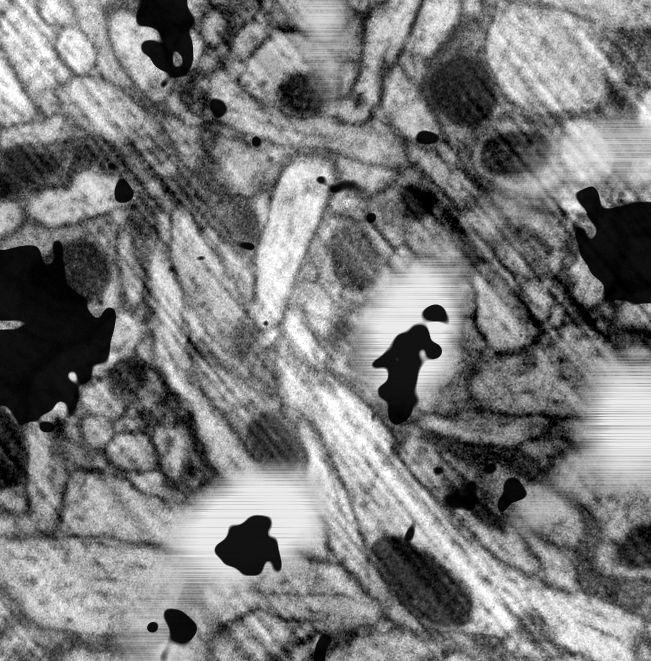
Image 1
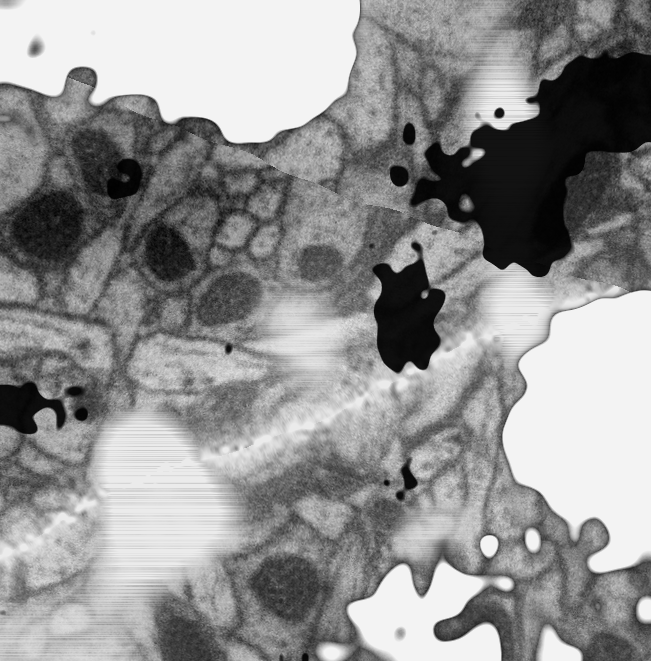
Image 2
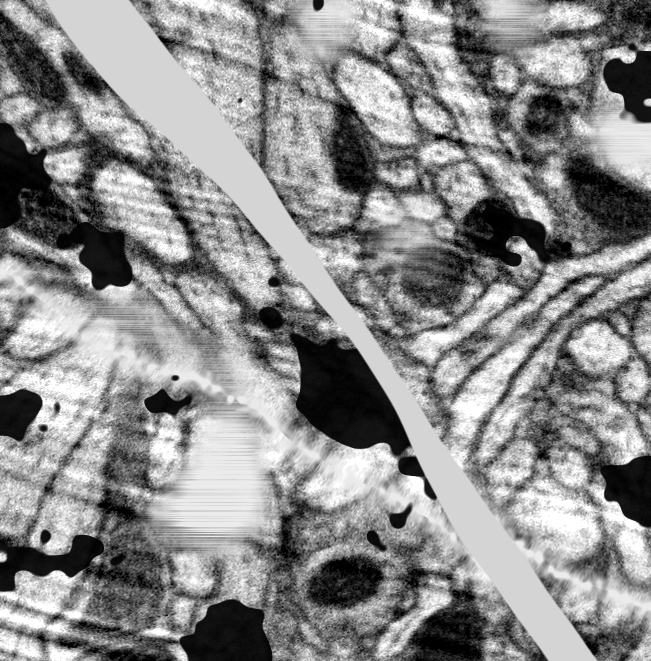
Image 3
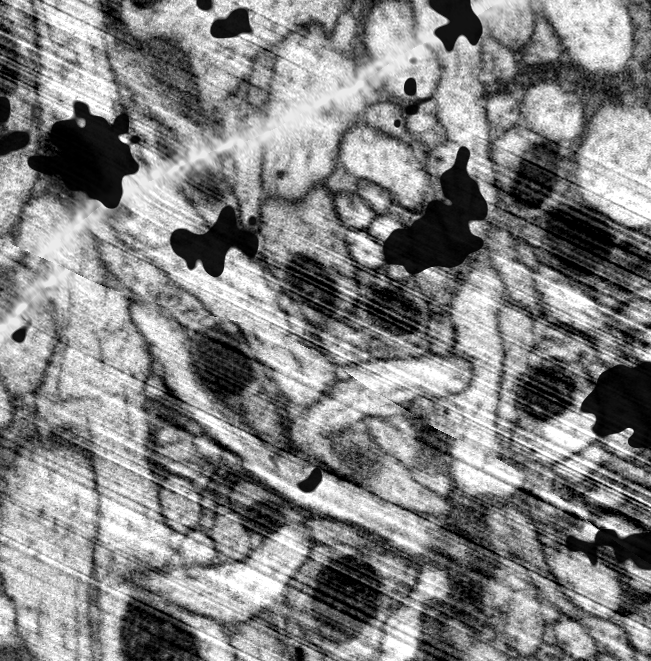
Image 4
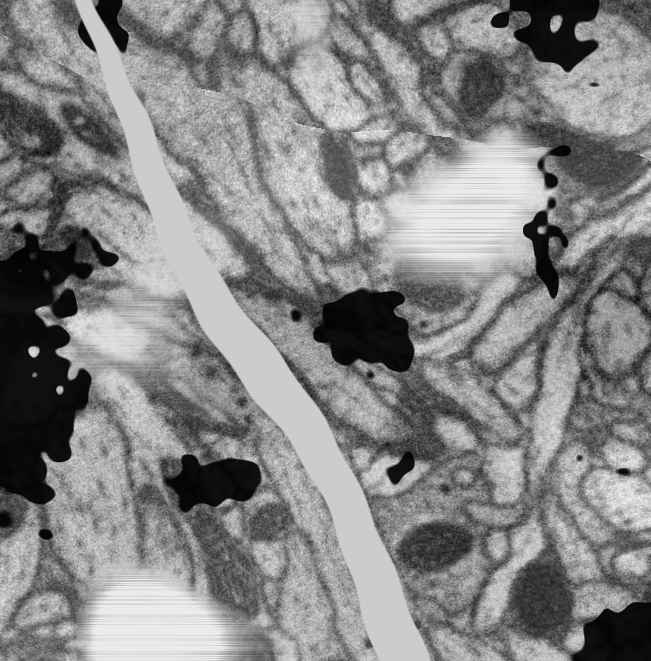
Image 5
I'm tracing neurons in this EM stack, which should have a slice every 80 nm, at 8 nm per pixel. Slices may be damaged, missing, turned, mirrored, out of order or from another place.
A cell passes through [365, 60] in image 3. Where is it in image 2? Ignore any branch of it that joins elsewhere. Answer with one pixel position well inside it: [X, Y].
[316, 149]

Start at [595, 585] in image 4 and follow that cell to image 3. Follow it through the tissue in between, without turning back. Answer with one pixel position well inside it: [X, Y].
[566, 520]

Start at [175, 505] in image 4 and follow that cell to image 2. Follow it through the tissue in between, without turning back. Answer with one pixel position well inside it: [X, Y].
[446, 486]

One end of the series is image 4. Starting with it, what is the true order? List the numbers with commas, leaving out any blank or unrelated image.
4, 1, 2, 5, 3

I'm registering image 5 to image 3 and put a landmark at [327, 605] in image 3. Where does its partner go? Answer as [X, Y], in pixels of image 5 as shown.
[427, 562]

